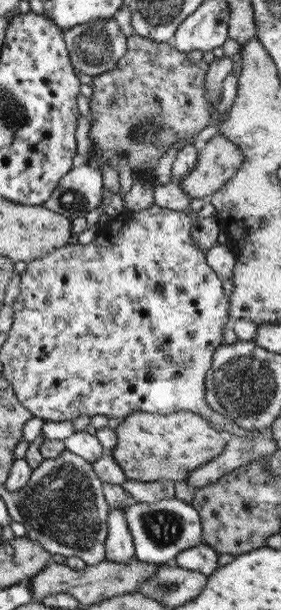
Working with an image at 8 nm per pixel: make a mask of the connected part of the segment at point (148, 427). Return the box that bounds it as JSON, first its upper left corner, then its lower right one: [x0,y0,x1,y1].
[110,411,227,485]

